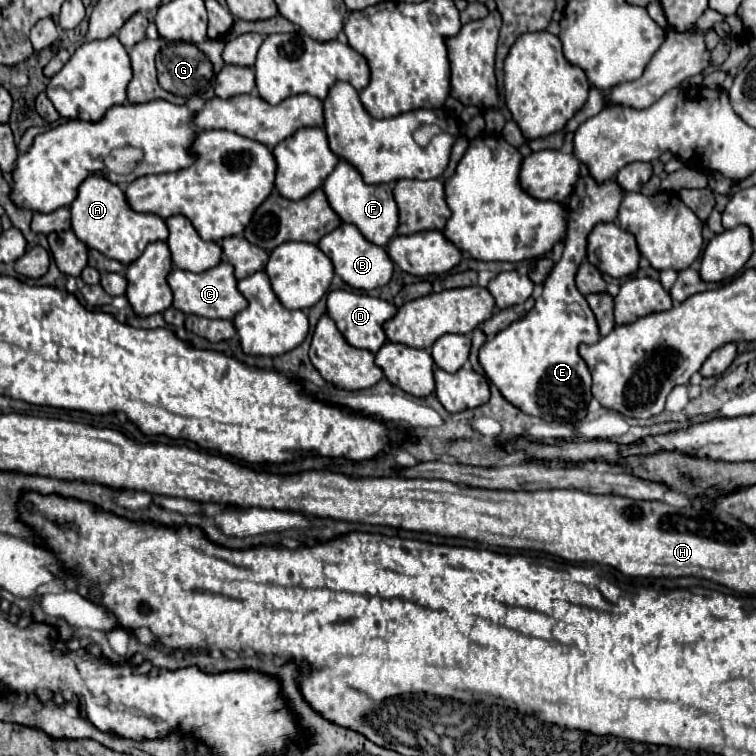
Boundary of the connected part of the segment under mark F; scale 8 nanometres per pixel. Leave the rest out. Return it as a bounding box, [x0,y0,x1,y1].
[322,160,398,246]

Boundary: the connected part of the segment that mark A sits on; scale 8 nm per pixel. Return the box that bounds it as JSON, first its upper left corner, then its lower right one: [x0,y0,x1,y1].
[70,174,168,264]

